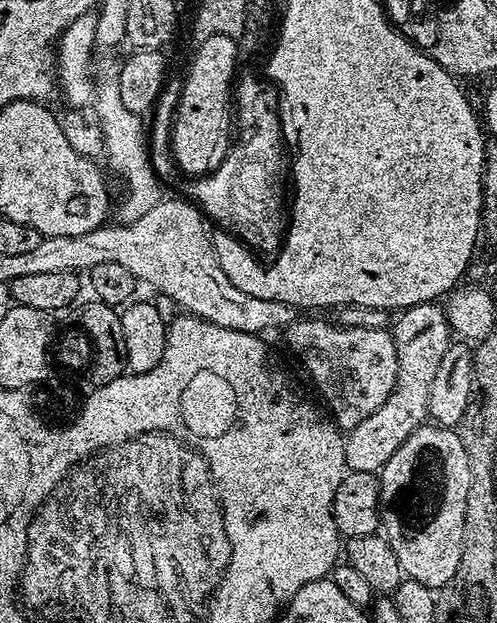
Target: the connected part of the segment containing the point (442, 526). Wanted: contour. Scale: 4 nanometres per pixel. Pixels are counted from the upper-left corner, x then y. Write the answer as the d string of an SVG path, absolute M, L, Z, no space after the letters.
M435 422L425 423L423 428L414 430L414 434L410 434L410 438L406 438L406 442L402 442L402 446L398 446L398 450L394 450L394 454L390 454L390 462L386 462L386 466L380 469L378 479L380 481L382 532L390 542L390 546L394 546L394 554L398 557L398 562L402 566L407 579L417 580L422 582L427 588L438 590L446 582L450 582L450 578L454 578L454 574L458 570L458 562L462 562L462 522L466 518L466 496L470 494L471 477L470 458L466 454L466 446L462 446L462 438L459 431L451 428L441 428Z

